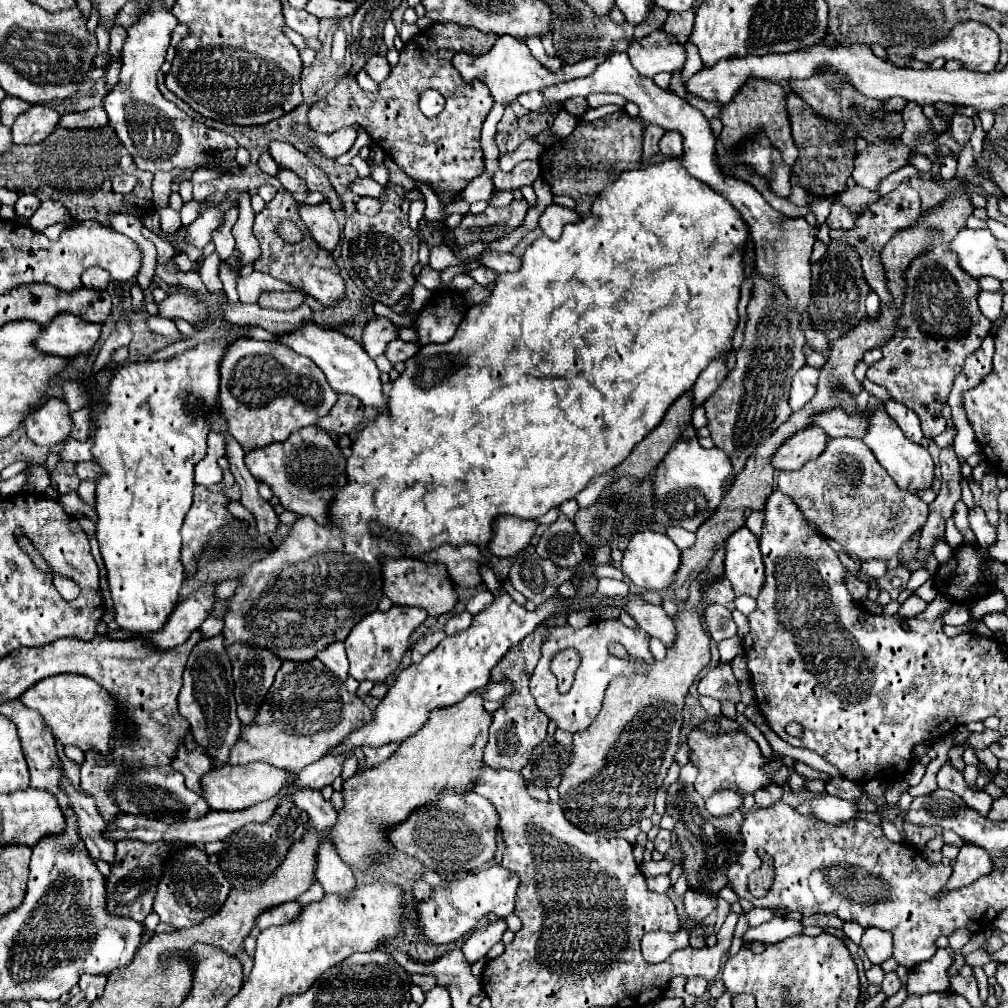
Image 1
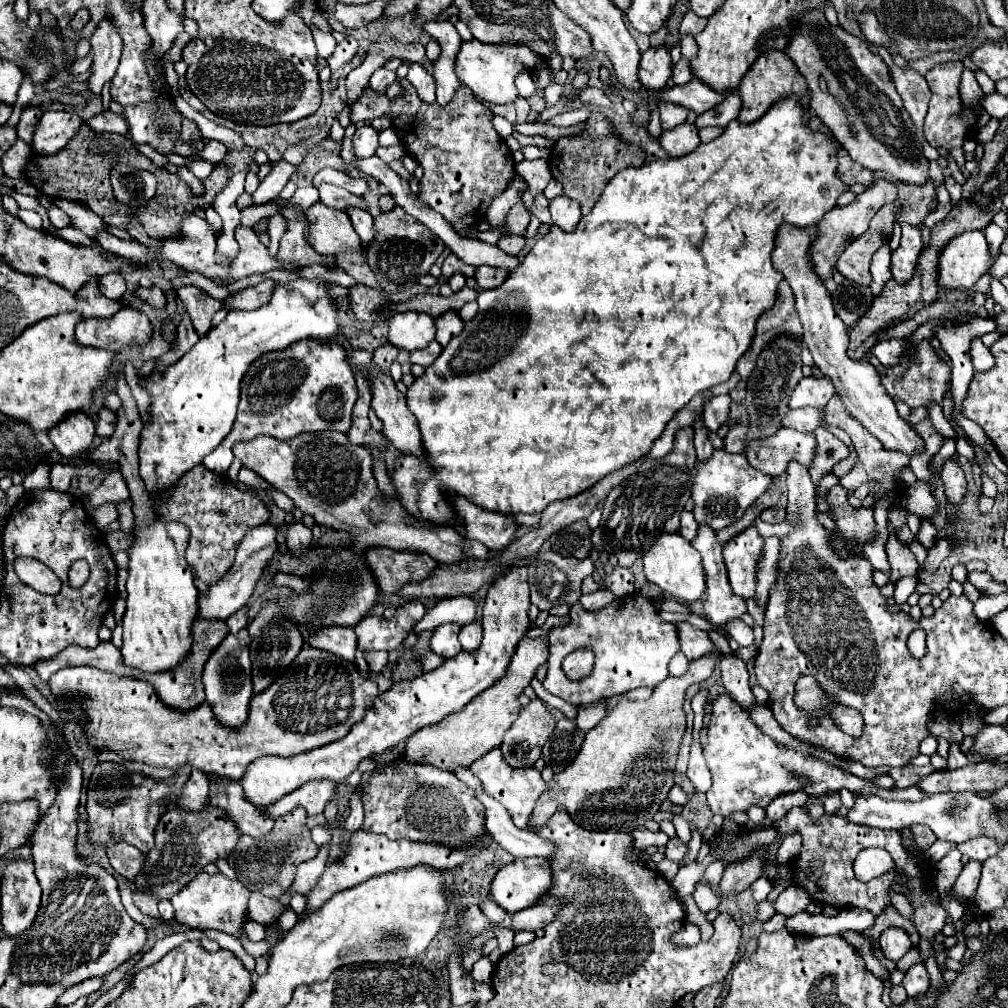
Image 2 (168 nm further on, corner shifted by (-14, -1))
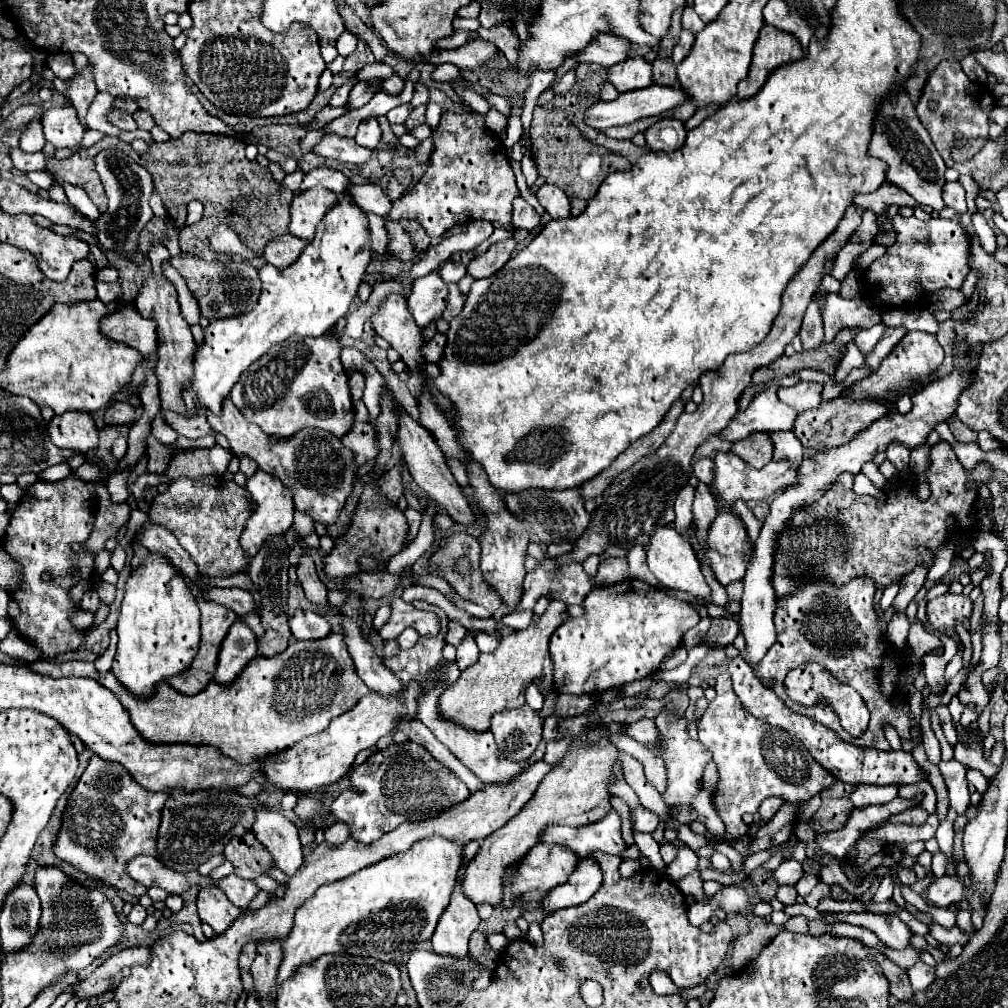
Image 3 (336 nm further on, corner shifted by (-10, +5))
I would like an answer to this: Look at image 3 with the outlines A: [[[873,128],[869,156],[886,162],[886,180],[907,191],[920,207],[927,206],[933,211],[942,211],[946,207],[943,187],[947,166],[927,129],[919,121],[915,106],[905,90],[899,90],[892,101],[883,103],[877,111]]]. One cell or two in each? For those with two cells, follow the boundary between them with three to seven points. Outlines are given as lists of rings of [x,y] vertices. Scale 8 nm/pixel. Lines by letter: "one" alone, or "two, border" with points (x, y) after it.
A: one

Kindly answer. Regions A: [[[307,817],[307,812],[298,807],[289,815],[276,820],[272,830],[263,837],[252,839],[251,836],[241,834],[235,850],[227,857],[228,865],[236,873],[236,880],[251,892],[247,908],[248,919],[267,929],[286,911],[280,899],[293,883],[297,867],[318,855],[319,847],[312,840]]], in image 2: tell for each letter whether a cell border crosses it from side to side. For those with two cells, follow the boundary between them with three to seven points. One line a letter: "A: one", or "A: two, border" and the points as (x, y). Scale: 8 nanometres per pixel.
A: two, border (251, 892), (259, 890), (263, 894), (279, 901)

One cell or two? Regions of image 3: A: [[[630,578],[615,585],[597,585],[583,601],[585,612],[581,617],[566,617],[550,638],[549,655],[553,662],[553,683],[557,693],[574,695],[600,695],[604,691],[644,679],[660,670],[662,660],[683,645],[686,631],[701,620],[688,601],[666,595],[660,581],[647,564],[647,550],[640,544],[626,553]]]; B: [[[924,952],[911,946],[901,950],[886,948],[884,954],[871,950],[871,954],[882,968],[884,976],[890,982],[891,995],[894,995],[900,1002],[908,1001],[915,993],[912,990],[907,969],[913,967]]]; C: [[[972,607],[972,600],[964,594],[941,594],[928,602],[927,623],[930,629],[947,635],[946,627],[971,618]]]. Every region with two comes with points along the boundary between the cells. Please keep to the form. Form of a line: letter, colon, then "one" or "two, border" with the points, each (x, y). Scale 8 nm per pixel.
A: two, border (630, 578), (638, 578), (661, 588)
B: two, border (884, 954), (895, 962), (906, 970)
C: one

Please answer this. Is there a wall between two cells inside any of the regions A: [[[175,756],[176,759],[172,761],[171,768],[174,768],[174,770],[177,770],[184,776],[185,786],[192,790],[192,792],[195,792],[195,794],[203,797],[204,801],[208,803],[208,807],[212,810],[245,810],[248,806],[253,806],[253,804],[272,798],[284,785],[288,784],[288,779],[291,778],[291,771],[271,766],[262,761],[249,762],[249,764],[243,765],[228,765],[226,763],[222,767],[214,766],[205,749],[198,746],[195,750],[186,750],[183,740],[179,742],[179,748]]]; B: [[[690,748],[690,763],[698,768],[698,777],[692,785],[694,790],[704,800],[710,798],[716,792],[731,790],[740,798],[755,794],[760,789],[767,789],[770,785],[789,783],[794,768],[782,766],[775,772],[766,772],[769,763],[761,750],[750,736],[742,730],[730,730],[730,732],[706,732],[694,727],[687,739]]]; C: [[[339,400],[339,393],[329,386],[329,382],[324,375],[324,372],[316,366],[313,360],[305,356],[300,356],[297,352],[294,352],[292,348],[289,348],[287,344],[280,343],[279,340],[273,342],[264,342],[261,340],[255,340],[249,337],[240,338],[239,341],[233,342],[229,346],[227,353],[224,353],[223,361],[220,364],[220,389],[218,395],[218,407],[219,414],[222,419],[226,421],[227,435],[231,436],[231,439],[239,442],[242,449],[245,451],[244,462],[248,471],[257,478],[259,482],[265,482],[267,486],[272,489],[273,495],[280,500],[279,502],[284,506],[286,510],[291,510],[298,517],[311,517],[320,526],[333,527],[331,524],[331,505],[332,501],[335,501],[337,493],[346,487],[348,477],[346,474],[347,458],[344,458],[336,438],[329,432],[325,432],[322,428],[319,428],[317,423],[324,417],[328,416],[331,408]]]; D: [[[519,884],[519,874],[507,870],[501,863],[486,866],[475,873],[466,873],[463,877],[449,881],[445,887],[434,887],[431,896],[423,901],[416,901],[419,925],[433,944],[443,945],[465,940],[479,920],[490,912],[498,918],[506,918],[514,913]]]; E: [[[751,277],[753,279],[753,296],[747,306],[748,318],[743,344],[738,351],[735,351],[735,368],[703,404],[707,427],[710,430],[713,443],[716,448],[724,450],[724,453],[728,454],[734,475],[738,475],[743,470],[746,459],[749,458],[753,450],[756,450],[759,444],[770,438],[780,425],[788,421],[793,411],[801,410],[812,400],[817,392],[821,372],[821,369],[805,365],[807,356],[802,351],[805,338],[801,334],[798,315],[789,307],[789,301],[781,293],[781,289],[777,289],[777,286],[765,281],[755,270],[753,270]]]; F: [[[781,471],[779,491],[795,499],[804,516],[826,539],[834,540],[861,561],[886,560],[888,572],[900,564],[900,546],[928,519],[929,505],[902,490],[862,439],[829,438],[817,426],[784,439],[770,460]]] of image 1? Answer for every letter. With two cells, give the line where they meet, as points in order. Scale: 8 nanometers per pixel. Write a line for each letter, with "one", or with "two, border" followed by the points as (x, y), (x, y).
A: two, border (214, 766), (200, 780), (203, 796)
B: one
C: two, border (316, 425), (300, 427), (282, 441), (275, 441), (259, 447), (256, 446), (245, 452)
D: one
E: two, border (805, 365), (791, 378), (788, 385), (788, 404), (793, 410)
F: two, border (829, 438), (824, 444), (822, 451), (801, 468), (781, 471)

